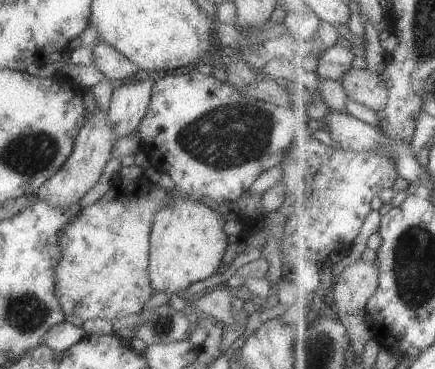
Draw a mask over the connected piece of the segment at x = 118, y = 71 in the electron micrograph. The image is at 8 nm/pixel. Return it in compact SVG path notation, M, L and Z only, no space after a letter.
M99 42L92 48L92 58L96 69L110 81L126 80L141 70L134 62L122 56L114 46L108 46L104 42Z

